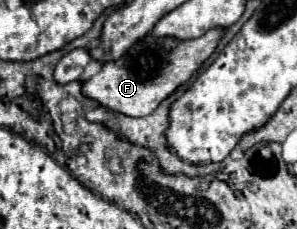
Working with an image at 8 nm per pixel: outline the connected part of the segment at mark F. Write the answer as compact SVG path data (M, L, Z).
M212 28L204 36L194 40L178 40L172 36L156 38L154 34L146 34L122 58L106 62L94 78L86 80L82 84L82 94L98 100L104 108L126 116L152 114L162 100L174 94L200 70L200 66L216 50L222 36L222 28Z

